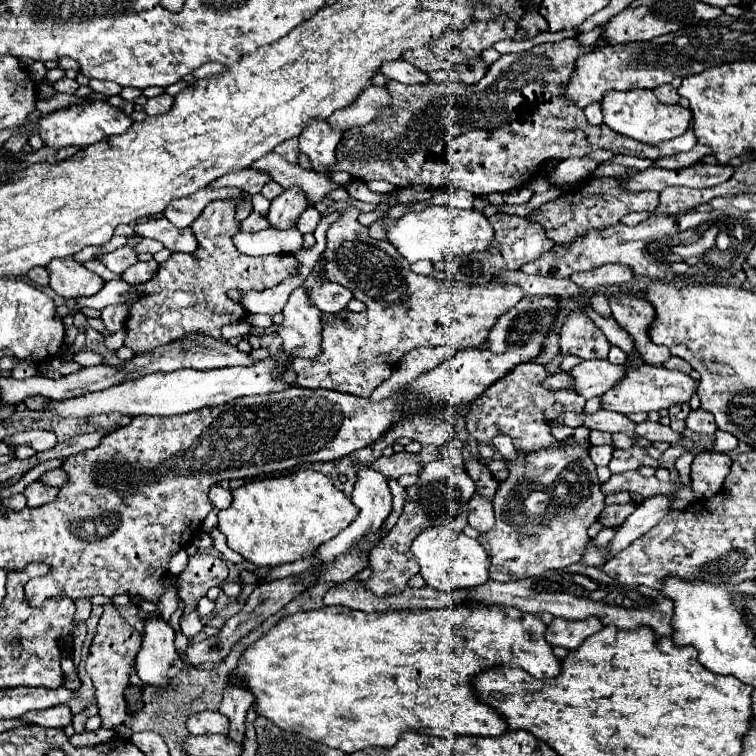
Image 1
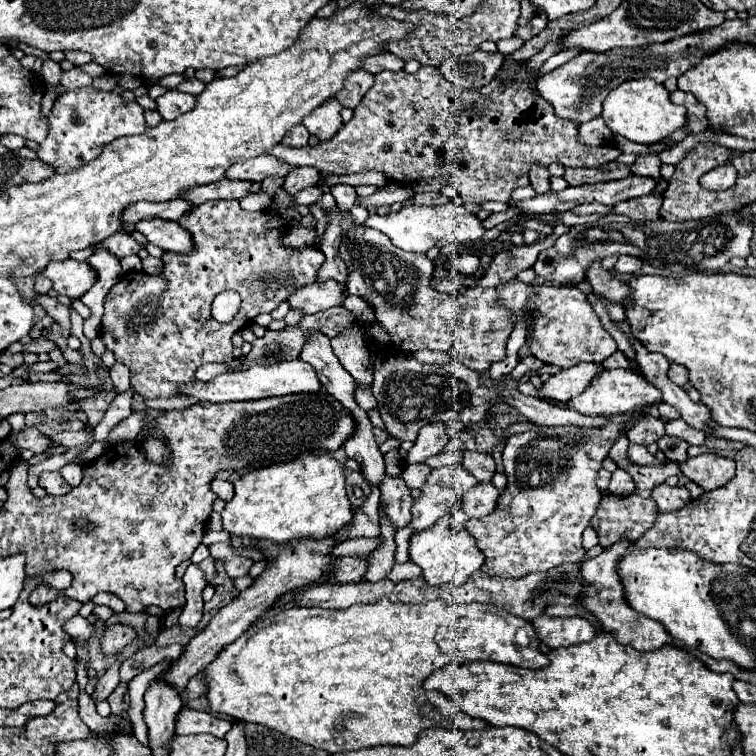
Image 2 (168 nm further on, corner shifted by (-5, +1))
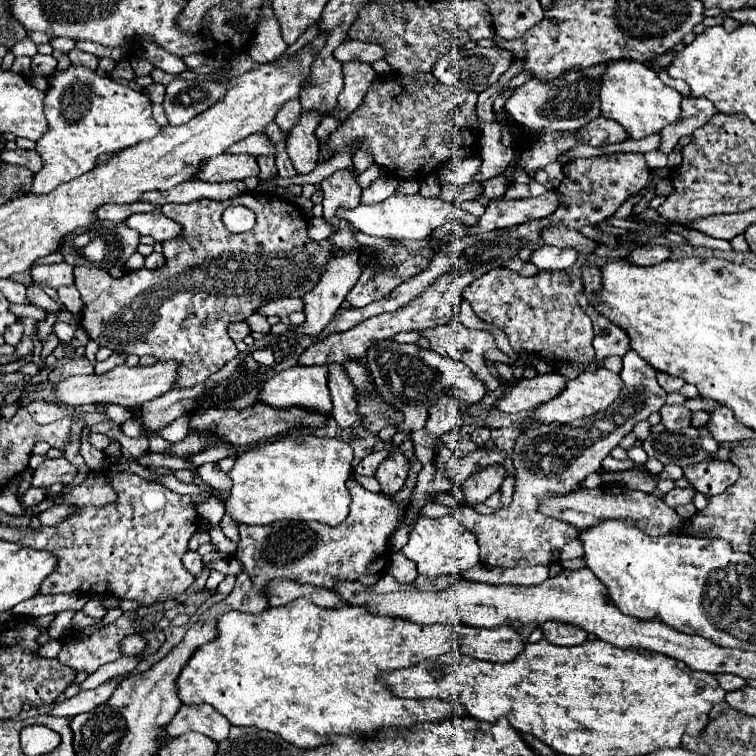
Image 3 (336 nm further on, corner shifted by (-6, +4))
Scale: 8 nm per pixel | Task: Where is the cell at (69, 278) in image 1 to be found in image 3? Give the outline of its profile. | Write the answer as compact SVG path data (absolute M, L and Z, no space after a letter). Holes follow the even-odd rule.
M55 263L55 265L37 265L31 269L31 277L37 285L49 285L53 289L59 289L61 285L73 285L73 267L67 263Z

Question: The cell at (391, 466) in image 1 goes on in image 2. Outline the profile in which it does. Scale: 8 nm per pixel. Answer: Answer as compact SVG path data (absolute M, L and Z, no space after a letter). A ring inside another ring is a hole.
M428 424L426 428L420 430L418 440L408 450L406 464L424 464L430 456L440 454L446 442L448 442L448 434L444 430L444 424Z

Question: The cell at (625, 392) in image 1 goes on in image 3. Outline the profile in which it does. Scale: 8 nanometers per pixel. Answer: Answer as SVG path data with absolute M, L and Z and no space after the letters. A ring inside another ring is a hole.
M599 367L595 373L583 373L577 379L569 381L565 385L565 389L557 397L553 397L551 401L539 405L537 411L529 419L525 419L523 423L517 425L517 429L527 431L527 429L539 427L539 425L549 425L553 421L561 423L561 425L567 425L567 423L571 423L575 419L583 419L587 415L593 415L597 411L607 409L615 401L615 397L619 397L619 375L605 369L605 367Z

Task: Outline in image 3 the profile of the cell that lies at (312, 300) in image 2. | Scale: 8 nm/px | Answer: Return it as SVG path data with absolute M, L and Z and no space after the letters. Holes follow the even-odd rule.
M285 297L285 299L279 299L279 301L269 301L269 303L261 305L259 309L255 309L255 313L263 315L263 317L271 317L271 315L287 317L287 315L291 315L293 311L303 311L303 299Z

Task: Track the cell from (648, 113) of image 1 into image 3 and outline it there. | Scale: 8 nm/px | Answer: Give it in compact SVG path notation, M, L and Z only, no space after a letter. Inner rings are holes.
M619 59L619 61L607 63L607 69L601 77L599 99L601 99L603 117L621 123L633 139L643 139L647 135L659 133L665 125L679 119L683 97L679 91L661 83L661 79L657 77L657 71L653 71L651 67L643 63Z

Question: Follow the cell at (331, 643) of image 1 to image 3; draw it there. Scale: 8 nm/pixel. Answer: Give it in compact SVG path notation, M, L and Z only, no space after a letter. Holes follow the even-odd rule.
M305 599L269 607L257 615L229 611L217 619L217 637L199 647L177 677L177 693L185 705L213 705L231 725L271 731L295 747L315 749L329 743L331 733L369 737L379 729L411 727L415 723L435 723L461 717L465 709L439 699L399 699L377 683L377 673L403 669L443 653L461 653L481 661L505 663L523 651L523 641L509 625L495 629L471 629L467 625L415 625L403 619L375 617L365 609L335 607L323 609Z

